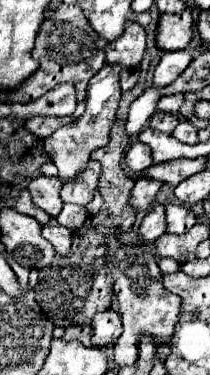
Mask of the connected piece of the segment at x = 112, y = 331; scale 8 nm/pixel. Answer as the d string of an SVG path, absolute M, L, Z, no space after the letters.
M108 308L106 312L96 314L92 318L92 342L96 346L114 344L120 334L122 334L122 324L120 324L120 314L116 310Z

